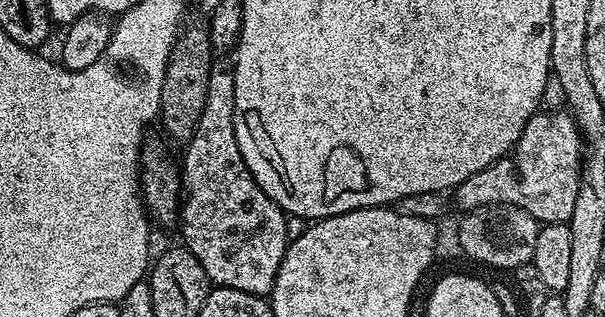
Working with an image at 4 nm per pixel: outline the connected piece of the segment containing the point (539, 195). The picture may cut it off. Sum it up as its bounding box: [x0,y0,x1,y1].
[453,109,584,224]

